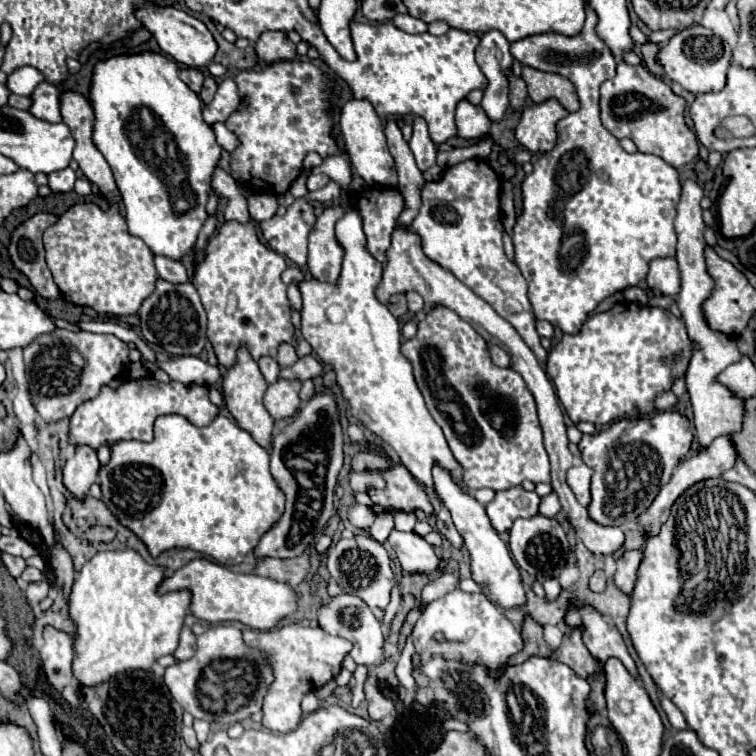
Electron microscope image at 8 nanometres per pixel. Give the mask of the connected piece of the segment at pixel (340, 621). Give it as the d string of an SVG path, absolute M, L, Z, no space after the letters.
M341 594L337 598L331 598L329 604L325 604L319 610L319 626L333 634L333 636L341 636L345 640L349 640L353 644L353 650L349 652L349 656L355 660L355 664L359 666L373 666L377 660L381 660L385 656L383 652L383 644L385 638L381 634L381 624L379 620L373 616L373 612L369 610L369 606L359 600L357 596L351 594Z

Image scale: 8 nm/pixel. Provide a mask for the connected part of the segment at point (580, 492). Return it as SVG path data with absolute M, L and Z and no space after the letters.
M577 464L567 472L567 484L571 486L579 504L583 506L587 506L591 500L591 492L589 492L591 476L593 476L593 470L587 464Z

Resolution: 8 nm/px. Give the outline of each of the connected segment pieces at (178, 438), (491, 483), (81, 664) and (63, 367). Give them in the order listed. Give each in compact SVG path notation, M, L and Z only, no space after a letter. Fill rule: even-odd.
M171 414L171 416L159 416L155 420L155 438L151 442L139 442L139 440L131 440L131 442L119 442L111 448L111 460L105 468L99 470L99 484L101 484L101 490L103 490L103 502L107 504L107 508L121 520L123 526L127 526L129 530L133 530L149 548L149 552L153 556L159 556L163 550L169 550L169 548L191 548L191 550L197 550L209 558L213 558L215 562L223 564L223 566L233 566L233 564L239 564L243 562L243 558L257 546L257 542L261 540L261 536L273 526L277 524L277 520L281 518L281 514L285 512L285 494L281 492L281 488L277 486L275 478L271 476L269 472L269 454L265 448L261 448L249 432L245 432L243 428L239 428L231 418L227 416L217 416L209 426L203 426L203 428L197 428L193 426L191 422L187 422L183 416L177 416L177 414ZM129 464L141 464L141 466L149 466L153 470L157 470L161 474L161 492L147 492L147 490L139 490L139 488L121 488L119 482L115 482L115 478L111 478L113 470L117 468L123 468L123 466L129 466Z
M435 308L419 322L419 330L417 330L417 322L409 320L401 332L405 338L411 338L403 342L401 352L411 362L415 382L425 398L425 404L433 420L441 426L455 460L463 468L463 484L469 490L491 488L499 492L499 490L507 490L513 486L521 486L523 480L531 480L533 484L549 482L549 470L551 470L549 456L543 448L543 432L541 432L541 424L537 418L535 400L529 388L525 386L523 378L515 370L497 368L491 362L489 352L487 352L487 342L473 330L473 326L465 324L449 308ZM491 396L495 396L495 422L511 422L513 424L511 436L503 436L501 430L495 430L491 426L491 420L487 416L487 410L491 408Z
M133 550L97 552L79 572L69 598L69 614L77 624L73 674L81 686L97 686L125 670L149 670L153 660L177 650L179 632L191 606L189 590L159 594L165 566L149 564Z
M57 328L51 334L39 336L23 350L29 366L29 392L37 412L45 422L57 422L75 412L75 408L99 394L101 386L109 384L129 366L129 346L111 334L69 332Z

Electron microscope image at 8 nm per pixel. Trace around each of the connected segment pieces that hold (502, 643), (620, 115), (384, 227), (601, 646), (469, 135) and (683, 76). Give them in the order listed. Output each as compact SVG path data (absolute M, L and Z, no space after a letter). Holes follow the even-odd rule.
M453 590L427 604L421 618L413 628L413 644L421 662L427 662L435 656L443 660L461 660L465 664L481 664L489 672L495 672L505 664L513 654L523 648L521 634L515 626L493 606L485 594L467 594L463 590ZM441 632L443 640L435 640L435 634Z
M617 62L617 74L601 84L601 122L615 138L631 138L639 152L655 154L679 168L697 156L697 136L683 120L685 100L645 66Z
M369 188L355 200L363 216L363 230L367 236L369 252L385 264L385 250L389 248L389 236L397 224L397 216L403 210L403 196L399 190Z
M581 606L581 608L571 608L565 616L567 624L571 626L581 626L583 628L583 642L587 650L599 660L605 662L607 658L619 658L623 666L629 670L629 674L641 682L641 676L637 672L637 666L633 658L627 652L627 646L619 634L619 630L611 630L605 620L601 618L599 612L593 608Z
M461 100L455 114L455 126L457 126L459 138L473 140L473 138L481 138L489 134L491 120L485 116L481 106L473 106L467 100Z
M693 26L677 32L665 46L661 46L657 60L665 68L665 76L673 82L679 82L685 90L693 94L719 92L725 86L727 68L731 64L731 46L715 36L709 28Z

